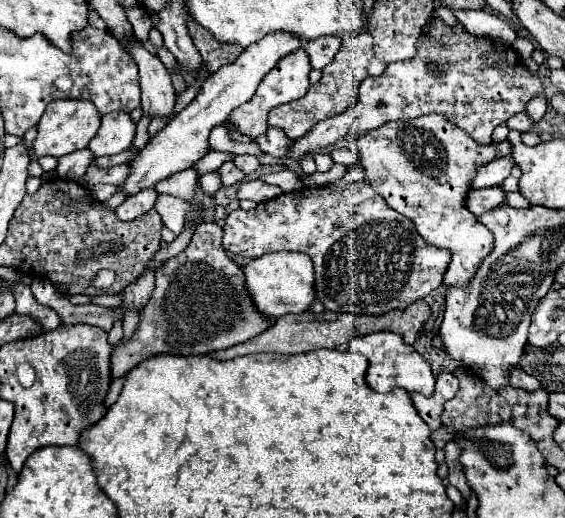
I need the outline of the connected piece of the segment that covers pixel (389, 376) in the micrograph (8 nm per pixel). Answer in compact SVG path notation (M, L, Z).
M375 332L367 336L355 336L351 340L351 348L365 354L369 360L367 368L367 384L375 392L389 392L391 388L399 386L407 392L421 392L423 396L431 396L435 386L435 376L431 372L429 362L409 344L403 342L403 336L395 332Z

